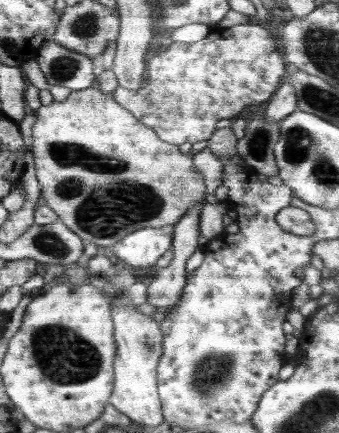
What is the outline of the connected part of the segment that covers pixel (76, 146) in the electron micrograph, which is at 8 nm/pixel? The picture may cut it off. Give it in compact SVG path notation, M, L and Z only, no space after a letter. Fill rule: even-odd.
M98 83L86 89L71 91L67 99L62 102L52 101L49 105L41 105L35 111L36 120L33 124L33 150L34 168L40 186L40 197L42 204L51 208L61 221L66 223L71 230L82 237L87 244L95 246L113 246L122 241L127 234L134 233L142 228L159 228L160 226L173 225L187 213L195 204L203 204L205 200L205 180L203 174L195 169L192 164L192 155L181 154L177 145L163 142L157 137L155 131L146 126L140 119L135 118L130 110L123 107L115 98L113 93L107 93L99 89Z

